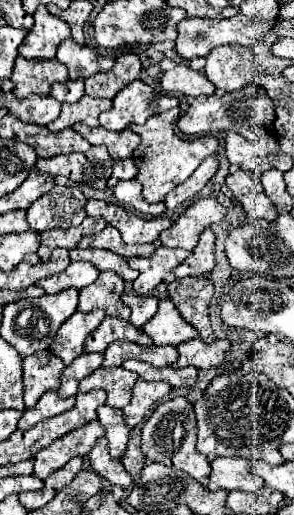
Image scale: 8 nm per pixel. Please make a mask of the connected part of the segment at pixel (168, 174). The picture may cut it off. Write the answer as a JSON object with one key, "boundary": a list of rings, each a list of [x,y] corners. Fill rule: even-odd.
{"boundary":[[[172,108],[168,112],[150,116],[146,120],[146,124],[142,124],[142,126],[138,126],[138,124],[128,126],[142,138],[142,142],[134,150],[132,158],[134,158],[134,164],[138,164],[136,178],[142,182],[144,196],[148,202],[162,202],[166,198],[166,194],[172,188],[176,188],[178,184],[182,184],[202,164],[202,160],[206,156],[216,154],[216,150],[218,150],[218,140],[214,136],[202,136],[200,140],[178,138],[174,132],[174,122],[178,120],[178,112],[180,112],[180,108]]]}

